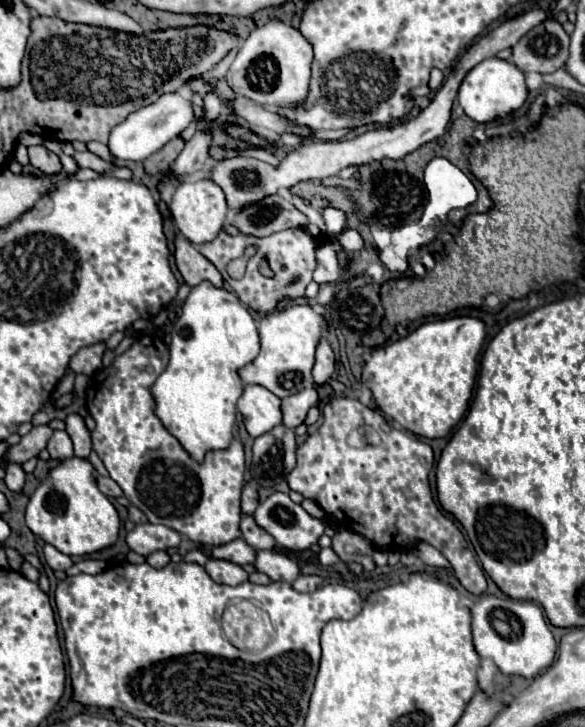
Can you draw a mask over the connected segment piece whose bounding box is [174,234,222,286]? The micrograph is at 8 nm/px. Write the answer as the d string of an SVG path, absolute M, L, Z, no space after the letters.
M176 234L174 246L176 246L174 258L178 262L178 270L184 282L196 286L202 280L210 280L214 286L222 286L222 274L216 270L214 264L210 264L210 260L206 260L198 252L198 248L190 240L186 240L182 234Z

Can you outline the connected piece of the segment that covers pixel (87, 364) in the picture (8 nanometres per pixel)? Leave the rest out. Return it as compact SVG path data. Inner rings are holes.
M92 344L88 348L78 350L72 358L70 358L70 370L74 374L86 374L92 376L100 366L102 366L102 354L104 354L104 344Z

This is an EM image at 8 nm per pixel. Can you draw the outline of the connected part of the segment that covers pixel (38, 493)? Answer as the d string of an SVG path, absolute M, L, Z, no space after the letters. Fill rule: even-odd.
M66 458L48 472L26 506L26 524L44 542L68 556L84 556L108 548L120 532L120 516L96 486L96 470L86 458Z

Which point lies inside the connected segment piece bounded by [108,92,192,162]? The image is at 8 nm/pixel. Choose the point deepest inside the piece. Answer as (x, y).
(144, 132)

